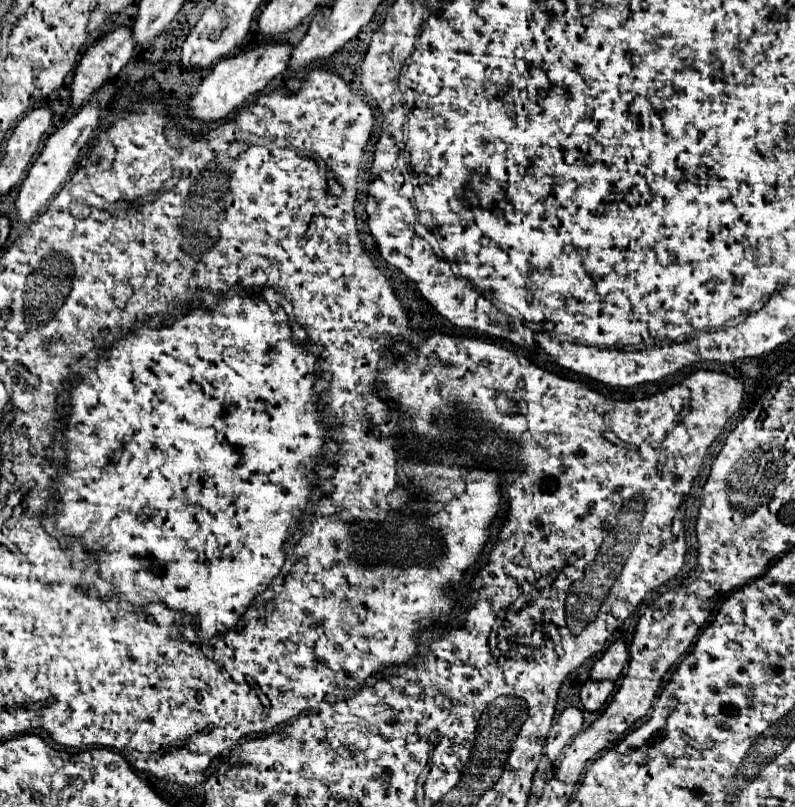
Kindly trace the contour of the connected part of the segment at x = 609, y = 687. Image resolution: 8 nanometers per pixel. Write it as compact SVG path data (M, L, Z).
M588 680L580 692L584 710L590 710L590 712L600 710L612 690L614 690L614 682L610 682L610 680Z

